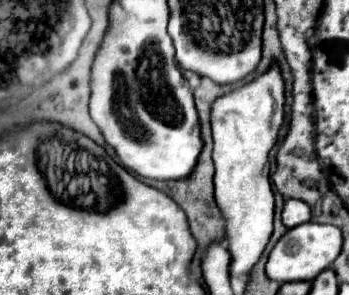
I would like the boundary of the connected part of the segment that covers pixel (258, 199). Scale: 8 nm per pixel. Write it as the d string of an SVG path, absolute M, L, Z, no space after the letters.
M272 66L266 74L258 76L250 84L218 98L212 108L212 138L214 138L214 196L216 204L224 216L224 230L226 230L226 248L232 256L230 260L230 276L250 276L256 262L260 260L272 230L274 230L274 194L268 180L268 152L276 142L282 116L284 116L284 80L278 66Z

